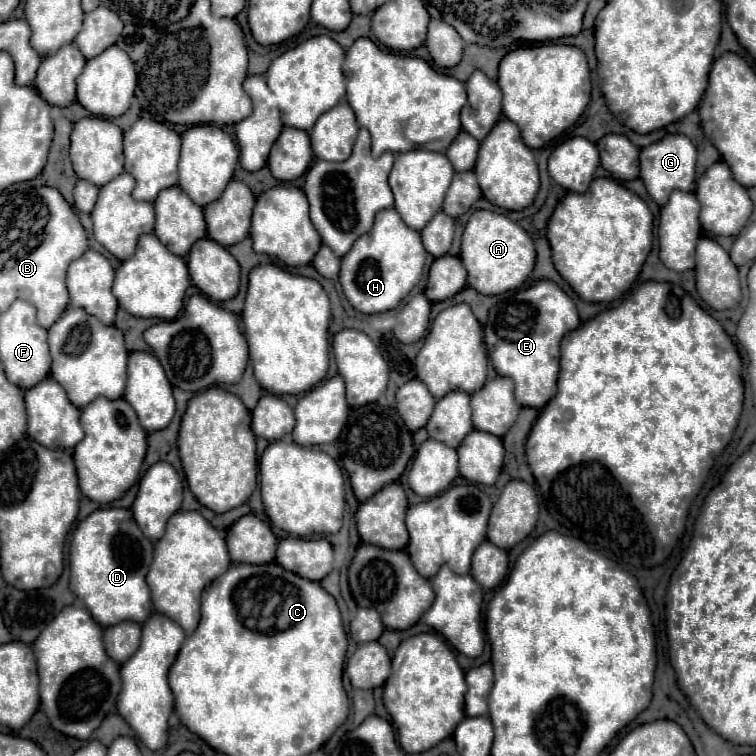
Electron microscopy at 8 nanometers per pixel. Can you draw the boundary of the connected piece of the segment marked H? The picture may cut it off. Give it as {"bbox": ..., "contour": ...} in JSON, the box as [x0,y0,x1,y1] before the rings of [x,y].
{"bbox":[340,209,426,313],"contour":[[[382,209],[374,227],[356,239],[354,247],[340,261],[340,285],[348,303],[360,313],[382,313],[396,309],[400,301],[414,289],[424,273],[426,251],[420,233],[406,227],[394,209]]]}

